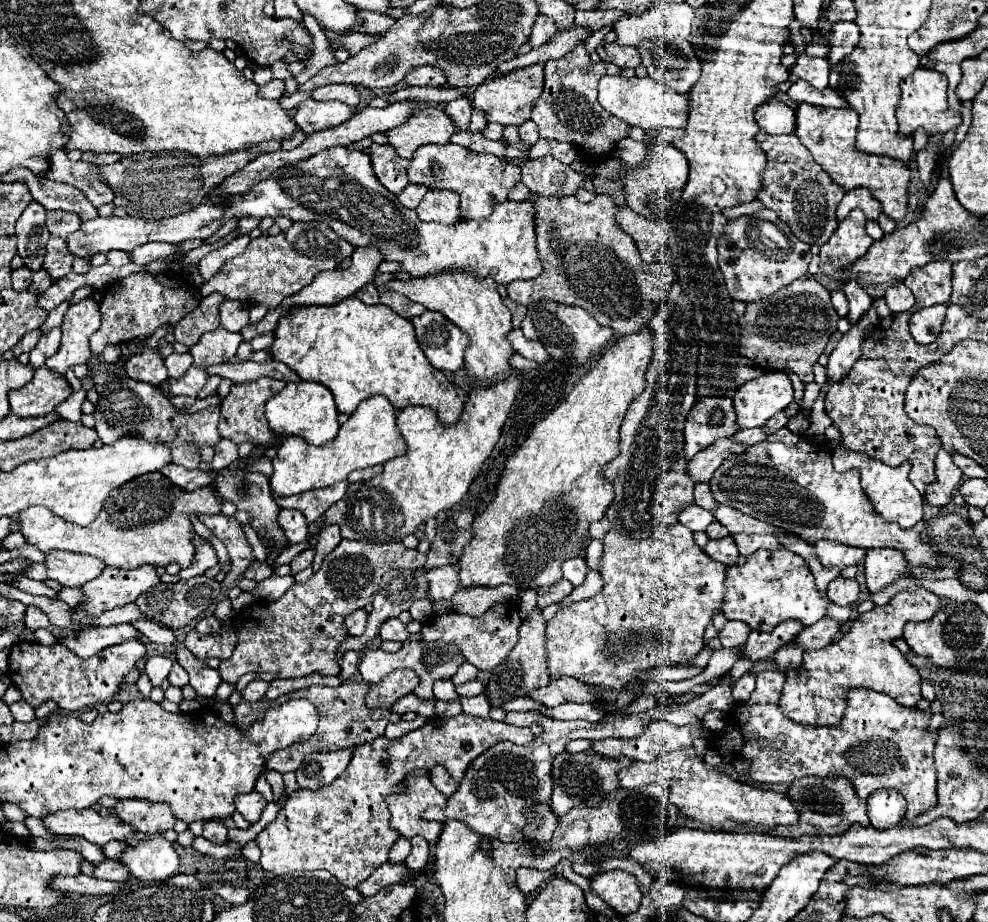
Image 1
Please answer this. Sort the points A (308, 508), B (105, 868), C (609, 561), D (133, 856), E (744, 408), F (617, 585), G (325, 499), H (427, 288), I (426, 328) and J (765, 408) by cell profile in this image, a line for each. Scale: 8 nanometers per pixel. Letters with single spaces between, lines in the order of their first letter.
A G
B
C F
D
E J
H
I

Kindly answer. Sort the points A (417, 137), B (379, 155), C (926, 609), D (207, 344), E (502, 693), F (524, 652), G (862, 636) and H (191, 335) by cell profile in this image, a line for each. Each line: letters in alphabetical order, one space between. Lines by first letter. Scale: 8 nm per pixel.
A
B
C G
D
E F
H

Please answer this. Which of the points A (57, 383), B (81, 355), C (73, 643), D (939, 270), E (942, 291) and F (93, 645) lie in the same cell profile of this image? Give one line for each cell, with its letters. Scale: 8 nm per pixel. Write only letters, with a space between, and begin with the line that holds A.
A
B
C F
D E

